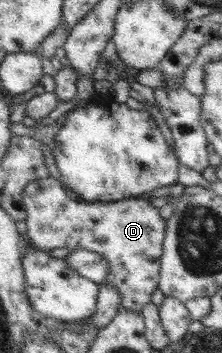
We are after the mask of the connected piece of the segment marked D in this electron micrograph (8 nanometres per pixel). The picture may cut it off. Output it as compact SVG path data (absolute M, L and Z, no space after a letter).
M47 176L43 180L32 182L26 187L21 200L27 211L26 234L37 250L52 250L66 248L73 250L88 250L99 254L111 263L110 274L104 283L116 287L122 297L122 308L139 312L145 309L151 301L153 293L160 289L160 272L162 270L163 245L166 239L167 220L161 217L159 209L153 207L149 200L130 198L115 202L76 202L71 199L71 193L63 188L63 181Z

